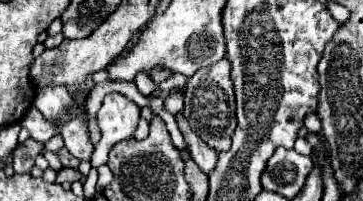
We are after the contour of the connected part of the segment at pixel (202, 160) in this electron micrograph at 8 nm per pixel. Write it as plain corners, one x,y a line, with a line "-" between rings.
176,114
176,120
178,120
178,126
180,126
180,130
182,130
182,134
184,134
186,142
188,142
188,148
190,148
190,152
192,152
192,160
200,166
200,170
202,170
204,174
210,174
210,172
216,168
218,152
216,152
216,150
210,150
210,148
206,146
206,142
202,142
202,140
198,138
198,134
194,134
194,132
190,130
190,126
186,126
186,120
182,118
182,114

